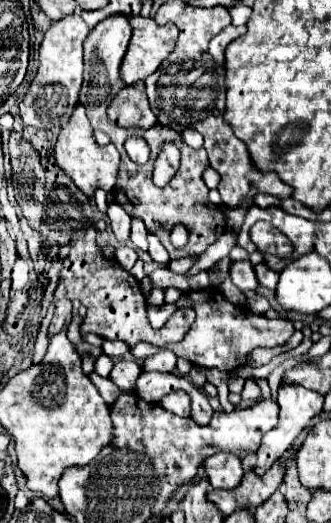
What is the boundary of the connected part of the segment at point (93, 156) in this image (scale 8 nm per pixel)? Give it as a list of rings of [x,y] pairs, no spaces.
[[[76,106],[74,108],[74,114],[68,122],[68,126],[62,128],[60,136],[58,136],[58,142],[54,146],[54,158],[56,158],[56,164],[62,168],[62,172],[72,178],[72,182],[88,196],[92,198],[94,192],[98,188],[110,192],[116,184],[116,176],[118,176],[118,150],[116,148],[100,148],[96,142],[94,142],[94,136],[92,136],[92,126],[86,118],[86,112],[82,106]]]

